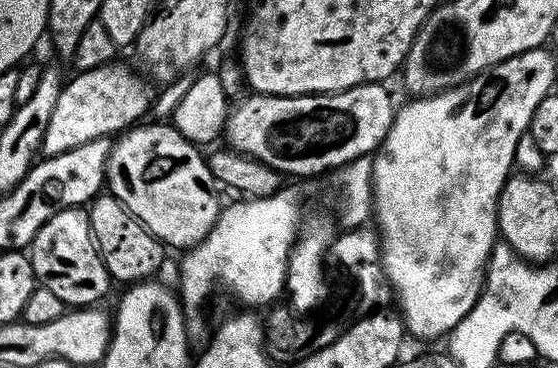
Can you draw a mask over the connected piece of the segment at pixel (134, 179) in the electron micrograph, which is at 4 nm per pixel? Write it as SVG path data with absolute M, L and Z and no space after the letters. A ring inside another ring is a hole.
M156 124L160 126L137 125L127 132L121 133L118 140L113 141L108 151L106 167L106 186L111 197L117 198L121 204L147 228L152 235L159 238L165 247L184 246L191 248L214 228L222 209L220 202L221 187L208 166L207 157L196 154L197 147L187 142L176 127L171 124Z

